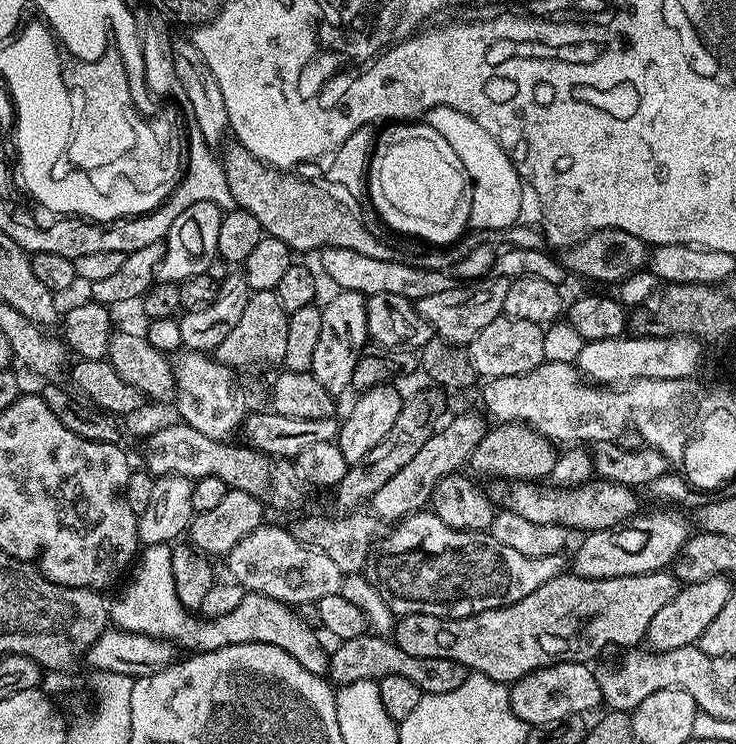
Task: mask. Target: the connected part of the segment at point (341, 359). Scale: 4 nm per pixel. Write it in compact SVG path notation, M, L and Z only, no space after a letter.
M340 290L334 300L323 305L321 312L322 329L318 338L317 349L311 363L311 374L327 392L340 396L351 387L354 368L367 343L368 327L366 326L367 299L360 292Z

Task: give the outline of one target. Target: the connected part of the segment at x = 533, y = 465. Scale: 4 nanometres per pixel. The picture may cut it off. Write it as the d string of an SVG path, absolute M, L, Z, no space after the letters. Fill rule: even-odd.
M496 424L489 427L485 436L478 446L469 457L467 467L472 468L471 475L479 478L478 476L496 476L492 478L499 478L504 482L540 482L540 479L551 477L552 468L556 465L556 457L558 455L553 441L548 440L547 437L540 432L536 432L533 428L528 427L526 424Z

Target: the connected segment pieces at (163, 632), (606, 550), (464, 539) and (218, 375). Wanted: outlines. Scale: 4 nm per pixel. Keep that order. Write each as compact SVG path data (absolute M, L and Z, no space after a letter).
M147 545L139 553L135 568L131 573L132 581L125 586L124 593L110 604L111 623L124 632L170 640L173 645L181 649L192 648L188 650L193 650L195 653L218 650L222 646L235 644L269 644L286 650L286 654L290 654L302 667L310 670L310 674L324 676L327 673L329 653L326 648L324 652L323 646L320 645L320 640L316 637L317 629L315 627L312 629L296 613L299 611L295 607L260 593L248 592L242 598L242 602L238 602L238 606L230 610L230 614L201 619L199 615L180 605L178 592L174 590L172 549L169 545Z
M664 511L668 512L649 514L648 529L617 526L587 533L576 557L570 560L571 571L582 578L626 578L665 571L688 541L690 530L687 522L676 513L679 511Z
M421 510L405 516L379 541L378 552L384 556L373 555L370 560L370 579L381 592L382 598L397 617L410 614L434 614L446 618L466 618L522 602L526 594L534 594L538 586L546 586L555 576L561 575L566 568L563 555L546 558L530 558L502 546L487 531L464 531L452 529L442 522L435 512Z
M181 349L177 351L172 357L172 373L175 375L176 395L174 397L174 405L180 414L179 419L192 428L205 434L208 438L227 441L234 430L239 431L244 423L244 419L248 413L248 406L246 406L246 396L239 384L236 382L233 371L224 364L219 364L210 357L207 353L190 351L188 349Z

